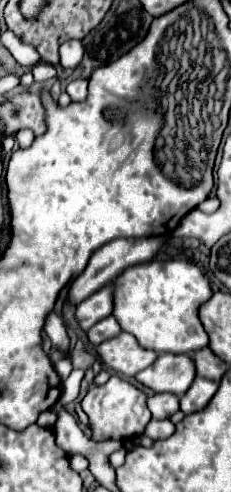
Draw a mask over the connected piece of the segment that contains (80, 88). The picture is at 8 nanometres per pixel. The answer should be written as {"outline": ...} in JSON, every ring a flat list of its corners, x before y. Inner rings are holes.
{"outline":[[72,80,68,84,68,94,72,98,72,102,84,102,88,92,86,92,86,86,88,86,88,80]]}

